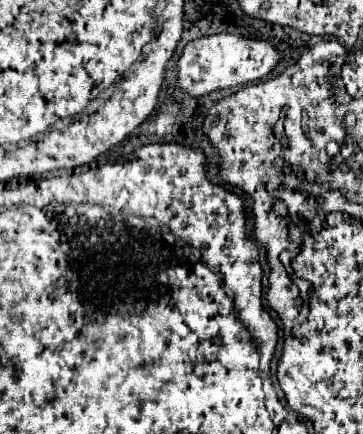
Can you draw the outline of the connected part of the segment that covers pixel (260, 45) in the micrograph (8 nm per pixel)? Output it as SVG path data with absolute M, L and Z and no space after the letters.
M214 34L186 44L178 60L178 84L192 96L202 96L214 90L232 88L256 82L268 76L280 62L280 52L266 40L244 38L236 34Z

